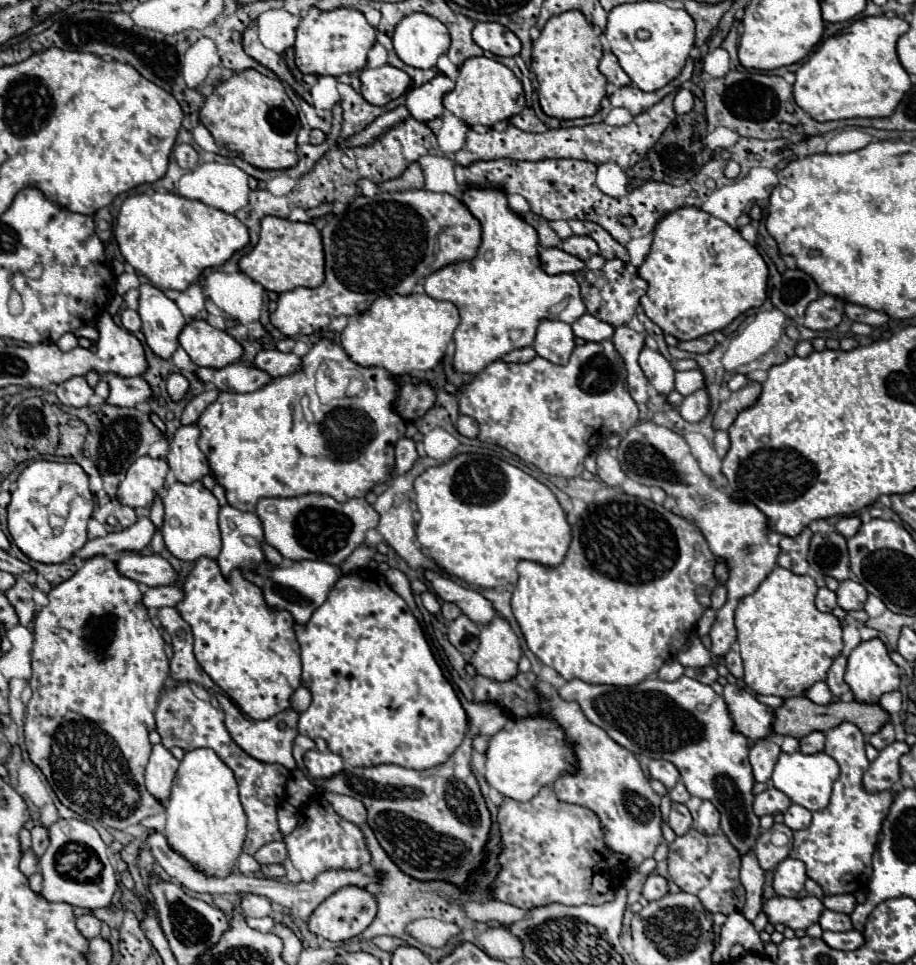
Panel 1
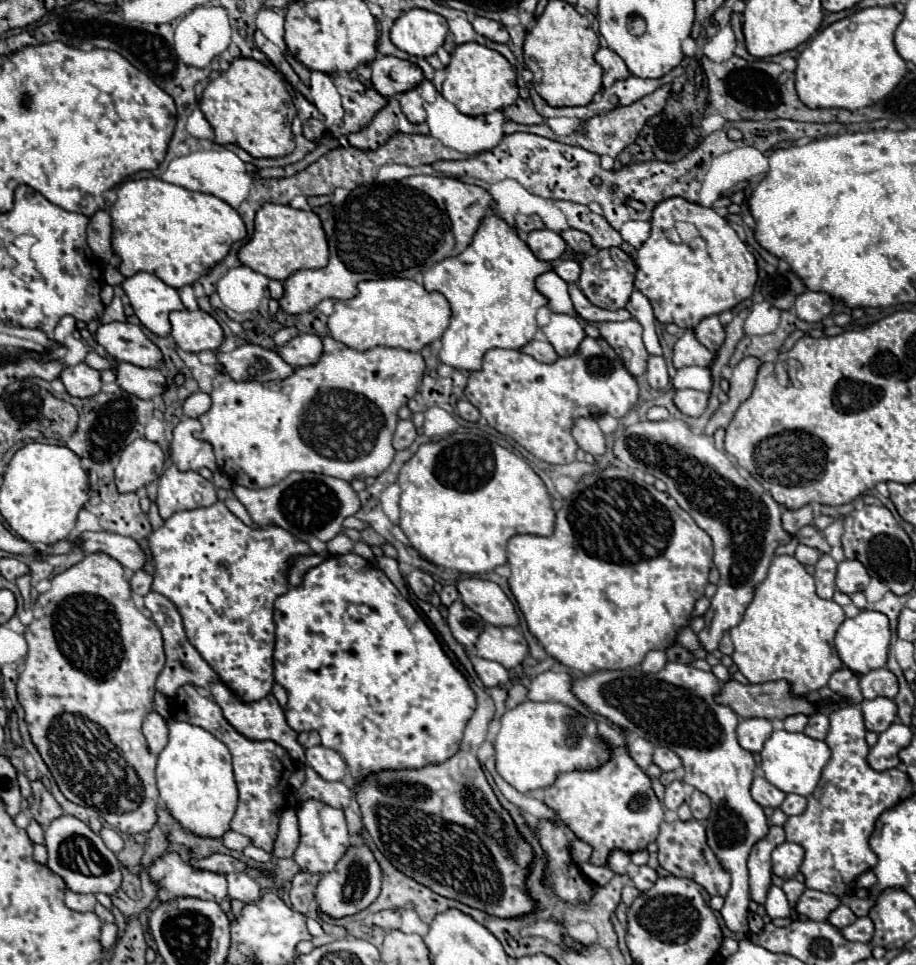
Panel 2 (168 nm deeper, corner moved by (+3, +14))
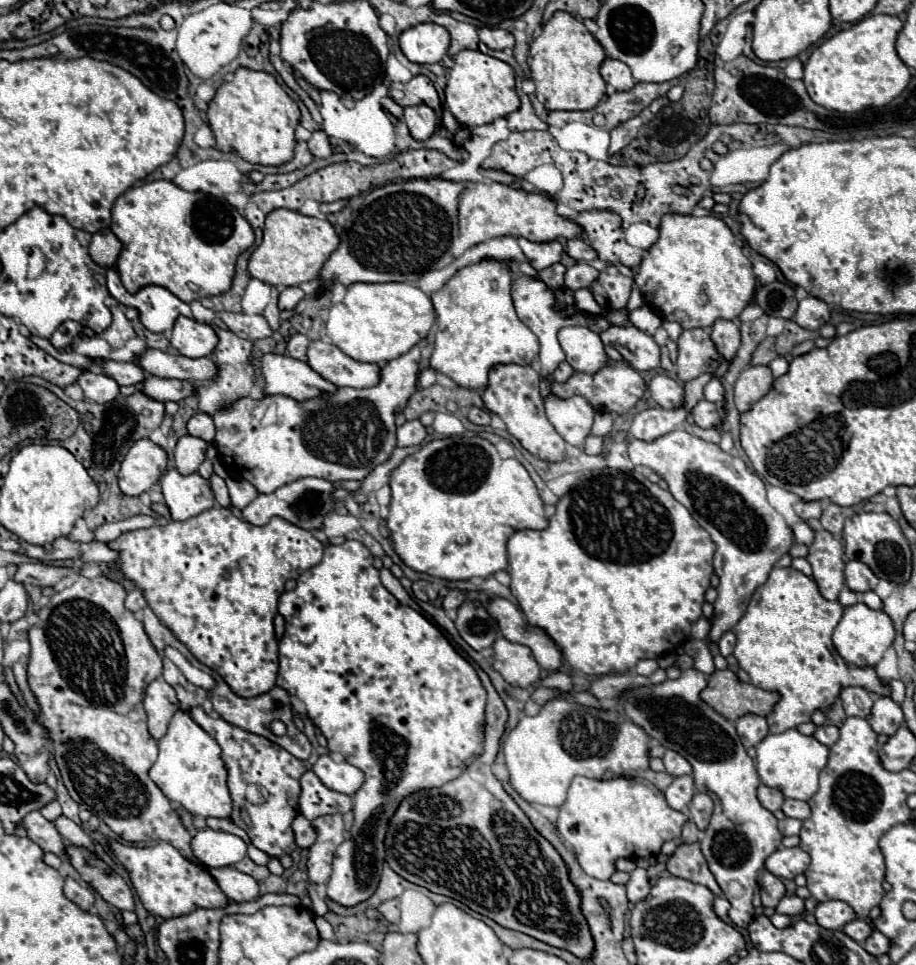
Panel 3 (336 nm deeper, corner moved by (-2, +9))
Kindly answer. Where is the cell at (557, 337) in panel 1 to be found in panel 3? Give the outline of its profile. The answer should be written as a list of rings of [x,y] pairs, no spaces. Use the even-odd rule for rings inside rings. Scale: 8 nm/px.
[[[563,327],[557,337],[575,371],[595,373],[607,361],[599,335],[587,327]]]

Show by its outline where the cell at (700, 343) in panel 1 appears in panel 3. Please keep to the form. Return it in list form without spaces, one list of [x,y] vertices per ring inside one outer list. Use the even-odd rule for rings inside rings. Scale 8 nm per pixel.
[[[717,319],[711,327],[711,341],[715,341],[715,347],[719,349],[719,355],[727,361],[737,353],[739,349],[739,327],[733,321]]]

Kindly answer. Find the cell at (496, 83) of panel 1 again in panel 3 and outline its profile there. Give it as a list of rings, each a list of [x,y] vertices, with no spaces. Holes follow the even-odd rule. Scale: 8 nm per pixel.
[[[459,51],[453,61],[455,65],[451,67],[445,87],[445,105],[461,125],[487,125],[519,109],[519,97],[515,91],[515,71],[511,65],[495,57],[483,55],[481,51]]]

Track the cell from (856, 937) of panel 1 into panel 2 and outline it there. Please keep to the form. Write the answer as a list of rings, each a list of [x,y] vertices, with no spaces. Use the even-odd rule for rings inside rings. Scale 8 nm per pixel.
[[[858,918],[854,924],[842,928],[842,934],[850,942],[870,942],[874,936],[874,924],[870,918]]]

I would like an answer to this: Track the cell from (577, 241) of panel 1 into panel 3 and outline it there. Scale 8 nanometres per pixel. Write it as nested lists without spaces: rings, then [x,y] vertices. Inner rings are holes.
[[[575,237],[575,239],[569,239],[569,241],[567,241],[567,253],[569,253],[573,259],[577,259],[577,261],[597,259],[595,249],[589,245],[587,239],[581,239],[581,237]]]

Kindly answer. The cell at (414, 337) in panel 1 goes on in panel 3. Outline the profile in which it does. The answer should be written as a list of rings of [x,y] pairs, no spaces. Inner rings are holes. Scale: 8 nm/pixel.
[[[355,283],[347,287],[345,299],[331,307],[327,319],[327,335],[331,341],[355,361],[379,363],[391,361],[421,339],[427,339],[435,325],[435,309],[431,299],[411,283]]]

